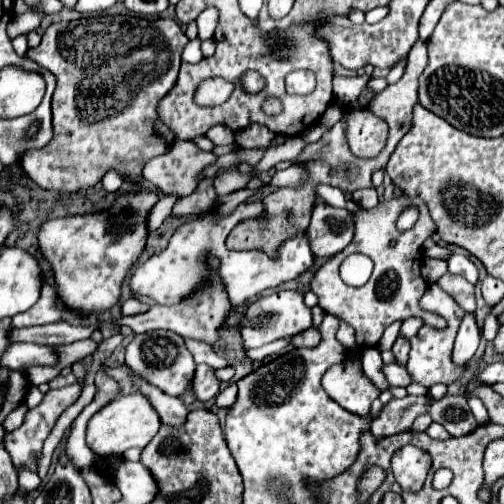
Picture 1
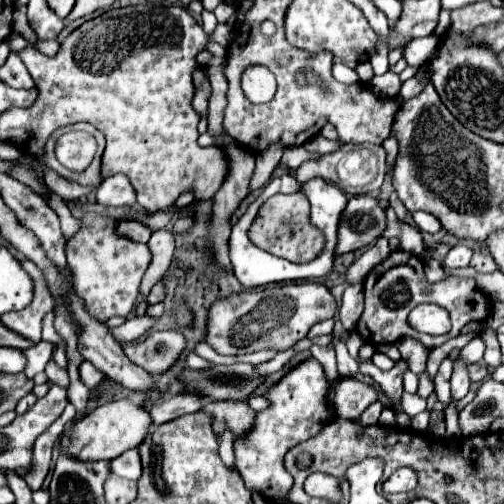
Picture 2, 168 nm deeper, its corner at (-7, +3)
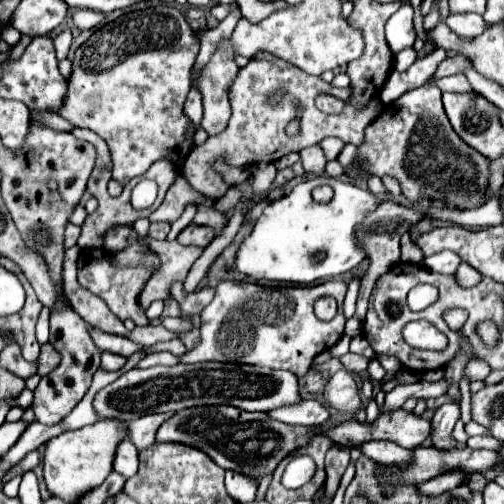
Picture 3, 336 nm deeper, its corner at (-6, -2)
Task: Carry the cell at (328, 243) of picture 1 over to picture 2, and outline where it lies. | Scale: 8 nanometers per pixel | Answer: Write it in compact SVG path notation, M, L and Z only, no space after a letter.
M371 195L351 197L341 219L337 235L337 255L361 249L379 239L387 227L385 211Z

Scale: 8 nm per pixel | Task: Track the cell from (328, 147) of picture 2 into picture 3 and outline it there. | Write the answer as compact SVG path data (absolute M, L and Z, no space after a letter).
M462 54L442 60L424 86L418 86L402 94L396 102L384 106L378 120L374 120L374 124L366 128L364 144L346 144L338 156L338 162L342 166L362 166L364 158L366 172L376 176L394 176L402 186L402 194L410 202L440 198L460 210L482 206L486 202L486 180L490 162L456 136L442 106L442 92L434 84L434 80L458 74L466 68L472 68L472 64Z

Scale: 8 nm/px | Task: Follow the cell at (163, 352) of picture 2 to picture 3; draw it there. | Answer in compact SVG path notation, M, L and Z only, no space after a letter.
M90 328L90 336L94 340L94 344L102 350L102 352L112 352L112 354L122 354L122 356L130 356L140 349L140 346L124 336L114 336L108 332L102 332L98 328Z

